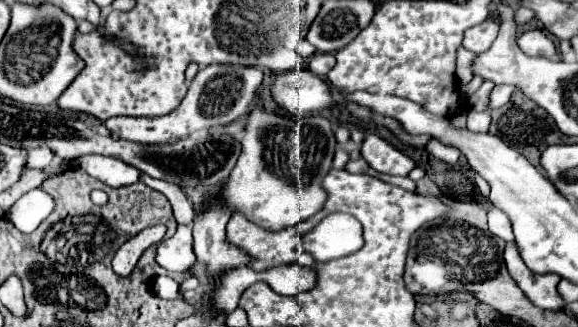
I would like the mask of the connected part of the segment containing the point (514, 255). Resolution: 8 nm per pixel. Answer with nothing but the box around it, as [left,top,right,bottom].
[505,241,561,309]

